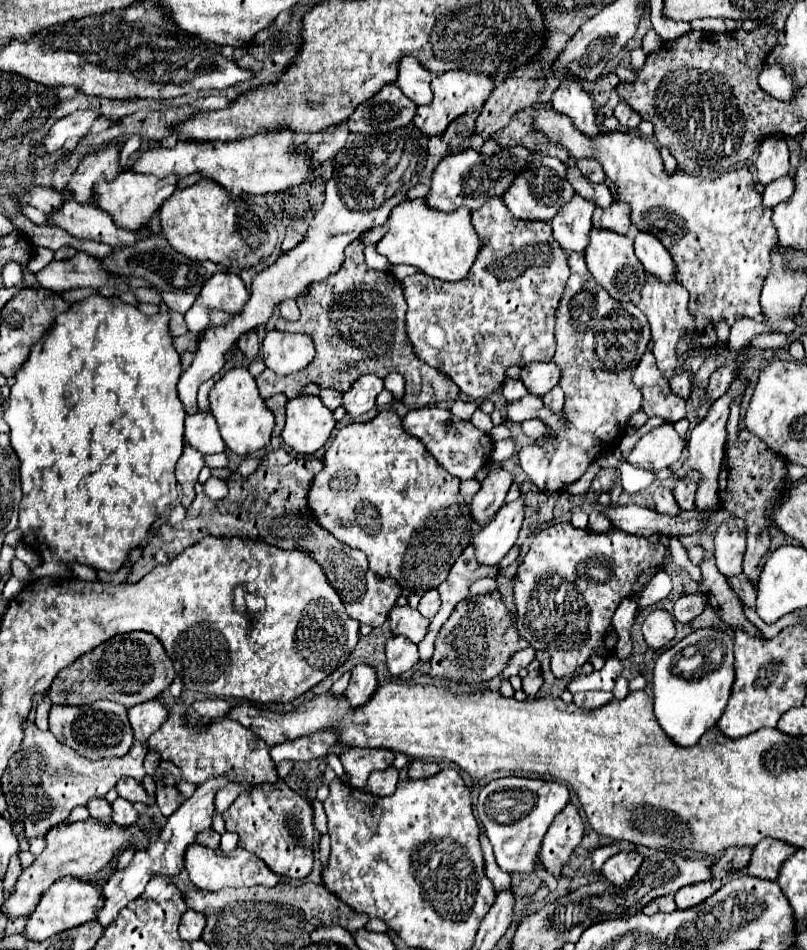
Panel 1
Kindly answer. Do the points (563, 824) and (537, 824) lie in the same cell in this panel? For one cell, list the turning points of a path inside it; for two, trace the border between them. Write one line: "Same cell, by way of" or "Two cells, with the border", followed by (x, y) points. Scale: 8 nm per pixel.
Two cells, with the border (558, 880), (542, 866), (539, 866), (537, 856), (541, 842), (544, 835), (548, 832), (552, 821), (569, 802)

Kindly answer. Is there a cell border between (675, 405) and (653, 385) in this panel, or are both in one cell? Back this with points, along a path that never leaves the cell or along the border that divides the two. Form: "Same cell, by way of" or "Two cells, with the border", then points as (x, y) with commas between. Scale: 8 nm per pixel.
Same cell, by way of (655, 397)

